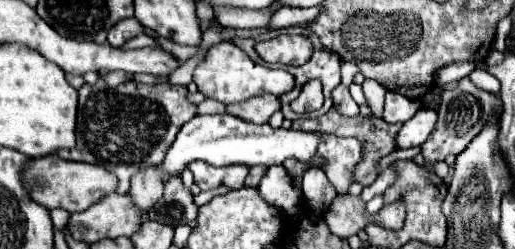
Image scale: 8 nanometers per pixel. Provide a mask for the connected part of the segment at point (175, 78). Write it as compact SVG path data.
M192 58L182 66L182 68L178 68L178 70L174 70L170 76L168 76L168 84L172 84L172 86L186 86L186 84L190 84L190 80L192 80L192 72L194 72L194 68L196 68L198 64L194 64L192 62Z

